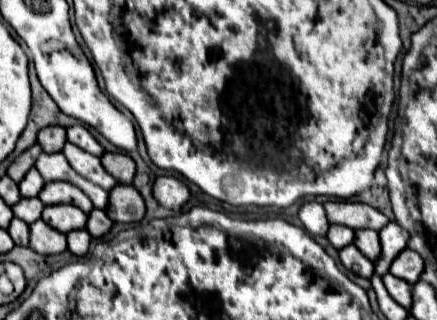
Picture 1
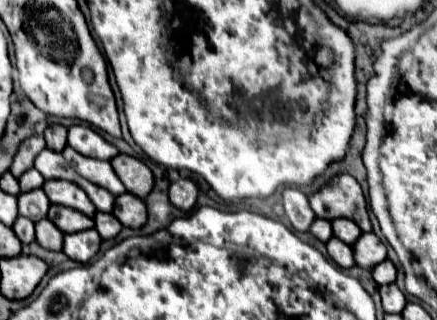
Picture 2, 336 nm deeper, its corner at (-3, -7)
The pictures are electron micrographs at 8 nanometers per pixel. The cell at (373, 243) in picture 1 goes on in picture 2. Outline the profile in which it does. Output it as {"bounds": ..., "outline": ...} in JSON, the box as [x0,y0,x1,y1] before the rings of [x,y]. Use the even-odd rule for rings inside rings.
{"bounds":[331,219,361,245],"outline":[[[333,219],[331,227],[333,227],[333,235],[347,245],[353,245],[361,235],[361,229],[351,219]]]}

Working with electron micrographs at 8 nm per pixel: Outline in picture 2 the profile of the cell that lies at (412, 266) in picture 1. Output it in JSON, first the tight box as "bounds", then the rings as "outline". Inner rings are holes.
{"bounds":[373,259,397,285],"outline":[[[385,259],[383,263],[379,263],[377,267],[373,267],[373,279],[379,283],[379,285],[385,285],[385,283],[393,283],[395,281],[395,275],[397,275],[397,269],[395,265]]]}

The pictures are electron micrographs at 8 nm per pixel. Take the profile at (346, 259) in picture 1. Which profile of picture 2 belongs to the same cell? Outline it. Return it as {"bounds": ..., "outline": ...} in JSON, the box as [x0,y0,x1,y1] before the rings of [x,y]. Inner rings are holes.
{"bounds":[327,237,355,269],"outline":[[[333,237],[333,239],[327,241],[327,253],[343,269],[349,269],[349,267],[355,265],[355,261],[353,261],[353,249],[349,245],[345,245],[337,237]]]}

